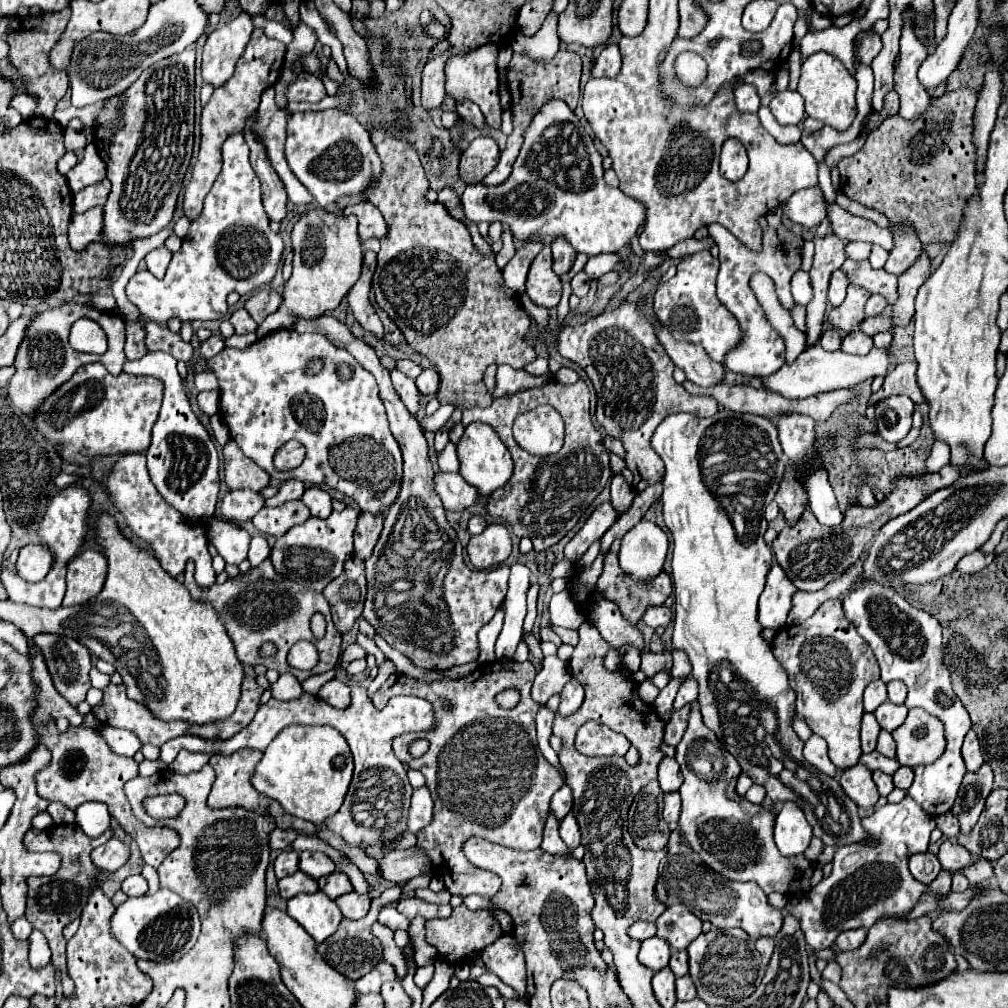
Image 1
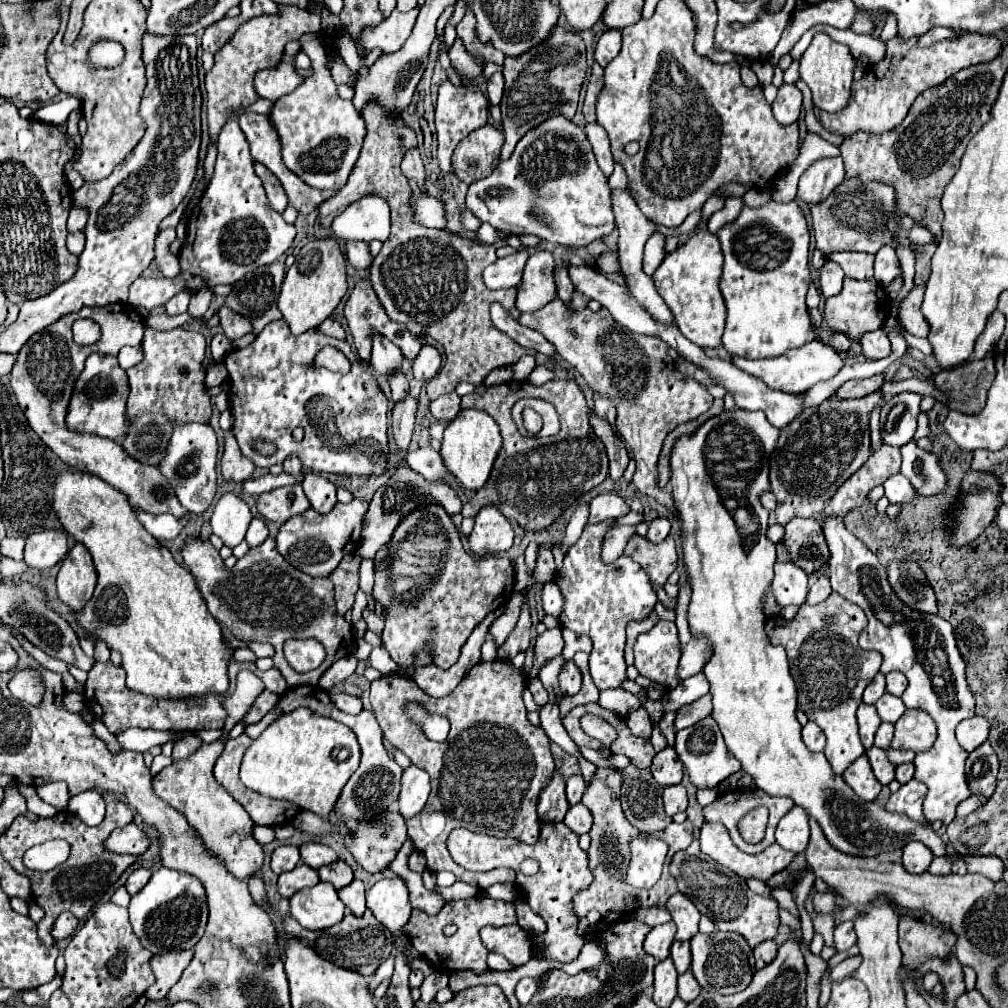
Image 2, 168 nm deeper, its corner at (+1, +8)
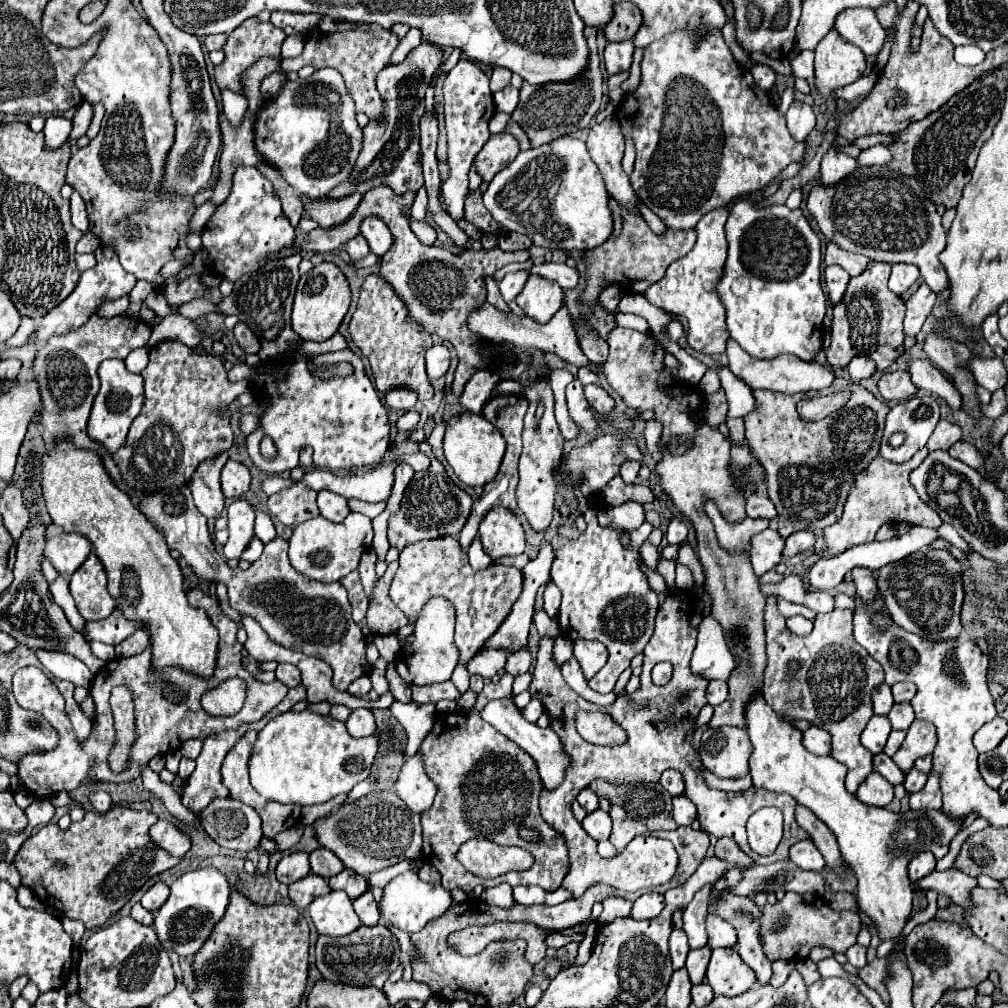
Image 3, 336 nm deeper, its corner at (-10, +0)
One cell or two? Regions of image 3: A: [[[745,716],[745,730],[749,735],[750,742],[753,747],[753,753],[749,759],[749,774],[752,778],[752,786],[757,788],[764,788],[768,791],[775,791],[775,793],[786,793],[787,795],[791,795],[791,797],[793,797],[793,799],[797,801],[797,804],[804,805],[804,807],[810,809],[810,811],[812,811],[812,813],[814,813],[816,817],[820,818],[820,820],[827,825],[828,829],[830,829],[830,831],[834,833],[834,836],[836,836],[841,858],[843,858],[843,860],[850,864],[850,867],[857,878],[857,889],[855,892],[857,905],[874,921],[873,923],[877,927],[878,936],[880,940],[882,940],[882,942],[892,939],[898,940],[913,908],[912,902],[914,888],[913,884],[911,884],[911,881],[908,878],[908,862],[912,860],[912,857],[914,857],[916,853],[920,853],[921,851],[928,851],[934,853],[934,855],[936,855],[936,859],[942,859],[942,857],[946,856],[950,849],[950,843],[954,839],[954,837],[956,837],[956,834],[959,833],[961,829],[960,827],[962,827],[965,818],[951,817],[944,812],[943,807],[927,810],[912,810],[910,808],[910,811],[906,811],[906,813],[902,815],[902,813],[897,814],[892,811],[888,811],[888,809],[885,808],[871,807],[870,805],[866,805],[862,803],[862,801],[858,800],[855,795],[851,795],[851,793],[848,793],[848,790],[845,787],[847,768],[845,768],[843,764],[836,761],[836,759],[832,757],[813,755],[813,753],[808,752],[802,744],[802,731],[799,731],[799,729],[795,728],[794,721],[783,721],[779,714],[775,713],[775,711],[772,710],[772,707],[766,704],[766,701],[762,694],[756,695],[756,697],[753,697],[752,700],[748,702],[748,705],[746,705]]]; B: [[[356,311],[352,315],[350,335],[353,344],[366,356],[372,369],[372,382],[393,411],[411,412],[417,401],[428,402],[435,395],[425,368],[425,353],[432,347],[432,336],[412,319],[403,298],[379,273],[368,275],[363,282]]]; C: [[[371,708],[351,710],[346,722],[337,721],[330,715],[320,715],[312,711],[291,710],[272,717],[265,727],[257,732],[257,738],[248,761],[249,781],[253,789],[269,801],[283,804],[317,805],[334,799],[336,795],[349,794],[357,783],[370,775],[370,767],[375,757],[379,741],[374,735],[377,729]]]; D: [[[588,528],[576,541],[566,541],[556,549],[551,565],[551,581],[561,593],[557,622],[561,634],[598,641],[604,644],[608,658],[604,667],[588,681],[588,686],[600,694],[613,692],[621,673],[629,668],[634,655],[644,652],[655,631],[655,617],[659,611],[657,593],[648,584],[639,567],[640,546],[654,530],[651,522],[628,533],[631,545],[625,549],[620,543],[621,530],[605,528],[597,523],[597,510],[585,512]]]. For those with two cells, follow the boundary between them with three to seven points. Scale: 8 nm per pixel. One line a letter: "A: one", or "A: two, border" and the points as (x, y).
A: one
B: two, border (383, 397), (391, 389), (407, 388), (416, 394), (417, 400)
C: two, border (345, 722), (346, 730), (351, 736), (373, 735)
D: one

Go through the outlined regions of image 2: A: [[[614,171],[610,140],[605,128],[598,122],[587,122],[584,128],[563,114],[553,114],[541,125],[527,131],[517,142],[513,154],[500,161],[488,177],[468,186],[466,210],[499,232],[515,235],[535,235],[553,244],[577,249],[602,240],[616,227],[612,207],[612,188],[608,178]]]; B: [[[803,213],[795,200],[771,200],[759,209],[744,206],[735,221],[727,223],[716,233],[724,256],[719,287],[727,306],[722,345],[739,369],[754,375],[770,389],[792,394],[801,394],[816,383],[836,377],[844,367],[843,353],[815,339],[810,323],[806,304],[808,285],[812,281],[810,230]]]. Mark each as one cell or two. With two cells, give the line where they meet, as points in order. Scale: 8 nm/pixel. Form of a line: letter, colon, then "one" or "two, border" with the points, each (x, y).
A: two, border (584, 128), (586, 138), (592, 147), (596, 164), (607, 178)
B: two, border (815, 339), (801, 346), (790, 348), (778, 356), (759, 359), (737, 355), (730, 356)

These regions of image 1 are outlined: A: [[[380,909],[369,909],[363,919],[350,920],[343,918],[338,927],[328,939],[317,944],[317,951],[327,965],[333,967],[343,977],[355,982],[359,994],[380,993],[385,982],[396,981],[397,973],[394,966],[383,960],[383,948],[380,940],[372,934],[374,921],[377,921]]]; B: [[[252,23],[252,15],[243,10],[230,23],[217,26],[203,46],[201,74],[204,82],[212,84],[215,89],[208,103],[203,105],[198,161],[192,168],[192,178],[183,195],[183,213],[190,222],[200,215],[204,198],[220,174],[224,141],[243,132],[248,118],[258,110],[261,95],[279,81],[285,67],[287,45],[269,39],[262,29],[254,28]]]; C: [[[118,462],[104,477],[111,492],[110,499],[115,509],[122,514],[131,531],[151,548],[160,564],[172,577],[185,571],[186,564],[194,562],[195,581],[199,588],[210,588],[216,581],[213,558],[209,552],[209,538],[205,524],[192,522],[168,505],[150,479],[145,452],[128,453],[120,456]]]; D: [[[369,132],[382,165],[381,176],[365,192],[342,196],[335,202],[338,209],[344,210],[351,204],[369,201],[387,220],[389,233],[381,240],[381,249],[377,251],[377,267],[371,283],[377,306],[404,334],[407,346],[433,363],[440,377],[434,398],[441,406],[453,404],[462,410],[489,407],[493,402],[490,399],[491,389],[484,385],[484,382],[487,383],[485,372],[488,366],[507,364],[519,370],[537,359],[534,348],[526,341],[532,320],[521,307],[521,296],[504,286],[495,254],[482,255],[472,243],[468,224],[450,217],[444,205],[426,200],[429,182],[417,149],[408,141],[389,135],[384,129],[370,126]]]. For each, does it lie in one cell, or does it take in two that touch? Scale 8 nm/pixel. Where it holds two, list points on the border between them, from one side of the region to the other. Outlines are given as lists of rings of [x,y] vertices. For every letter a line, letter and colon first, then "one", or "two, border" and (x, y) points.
A: two, border (382, 960), (368, 971), (355, 982)
B: two, border (255, 28), (237, 59), (229, 79), (215, 88)
C: one
D: one

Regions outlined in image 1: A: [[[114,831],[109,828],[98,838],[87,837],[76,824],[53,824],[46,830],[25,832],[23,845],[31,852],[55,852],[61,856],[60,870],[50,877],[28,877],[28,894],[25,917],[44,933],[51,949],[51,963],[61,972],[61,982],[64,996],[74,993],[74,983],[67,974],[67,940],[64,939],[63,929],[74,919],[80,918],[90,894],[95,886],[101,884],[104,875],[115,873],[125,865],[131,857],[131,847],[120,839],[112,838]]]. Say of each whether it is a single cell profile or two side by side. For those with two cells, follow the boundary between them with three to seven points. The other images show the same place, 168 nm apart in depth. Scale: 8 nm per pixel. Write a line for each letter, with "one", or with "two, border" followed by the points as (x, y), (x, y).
A: two, border (111, 838), (99, 844), (90, 854), (91, 860), (103, 875)

